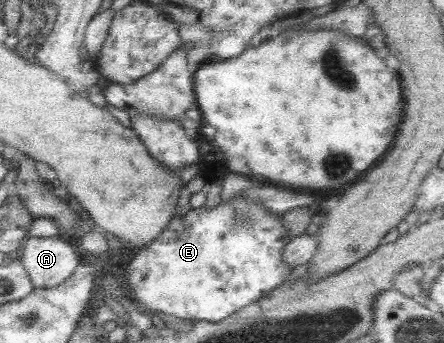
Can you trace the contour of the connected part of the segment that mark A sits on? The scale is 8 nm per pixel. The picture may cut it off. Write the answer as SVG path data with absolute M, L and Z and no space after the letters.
M27 237L18 261L35 288L58 285L79 265L79 257L61 237Z

